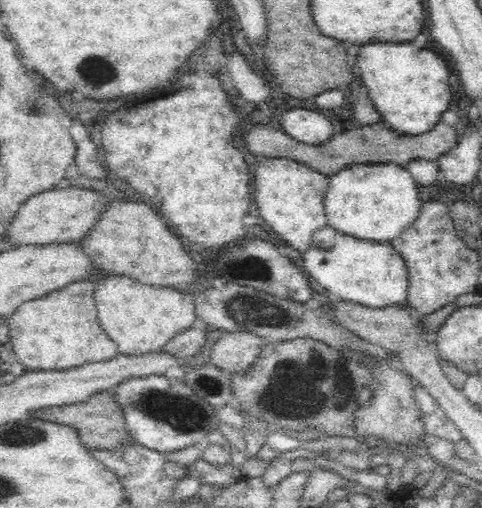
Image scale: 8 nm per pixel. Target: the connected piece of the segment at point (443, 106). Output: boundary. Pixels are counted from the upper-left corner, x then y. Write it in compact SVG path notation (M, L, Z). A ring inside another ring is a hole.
M366 44L362 46L362 52L354 64L358 66L360 76L364 80L364 88L368 90L368 96L372 96L376 110L382 114L382 120L388 122L396 132L404 134L430 132L430 128L434 128L440 122L440 116L448 110L452 102L454 90L448 84L450 70L444 58L430 50L414 48L414 44Z

